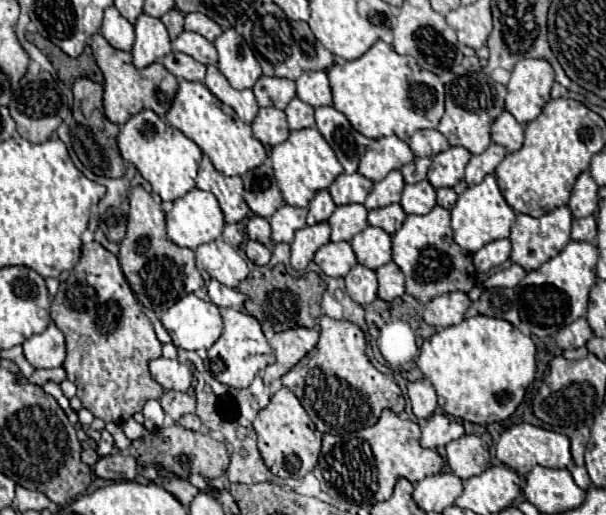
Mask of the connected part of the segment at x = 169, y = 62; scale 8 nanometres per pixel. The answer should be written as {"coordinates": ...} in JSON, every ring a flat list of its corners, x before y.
{"coordinates":[[171,52,167,56,163,56,161,64,177,78,183,78,183,80,191,80,191,82,203,82,205,78,205,66,197,60,193,60,191,56,187,54,181,54,181,52]]}

